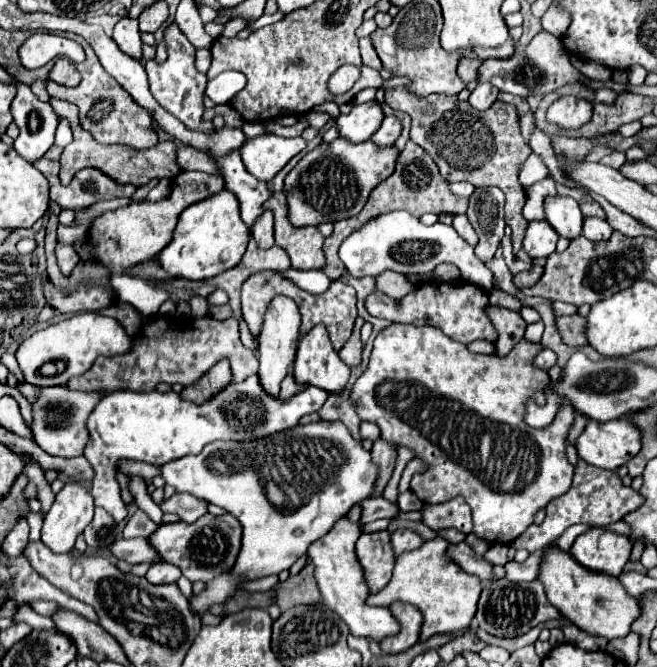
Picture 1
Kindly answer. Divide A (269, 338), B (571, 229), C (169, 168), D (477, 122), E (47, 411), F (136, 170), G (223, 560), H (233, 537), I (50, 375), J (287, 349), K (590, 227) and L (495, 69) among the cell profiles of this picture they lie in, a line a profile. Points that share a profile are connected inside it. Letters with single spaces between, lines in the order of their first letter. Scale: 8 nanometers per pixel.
A J
B
C F
D
E
G H
I
K
L

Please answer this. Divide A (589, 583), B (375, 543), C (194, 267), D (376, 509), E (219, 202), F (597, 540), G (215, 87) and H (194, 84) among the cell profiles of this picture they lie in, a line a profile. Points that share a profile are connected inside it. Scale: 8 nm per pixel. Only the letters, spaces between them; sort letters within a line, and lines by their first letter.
A
B
C E
D
F
G
H

